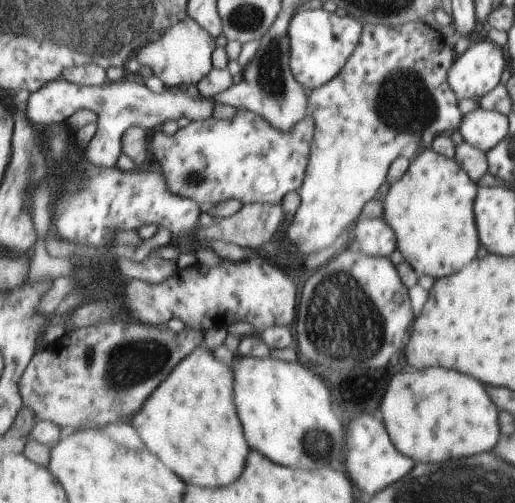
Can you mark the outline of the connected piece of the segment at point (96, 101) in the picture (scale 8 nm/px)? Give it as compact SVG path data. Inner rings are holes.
M125 75L122 79L108 81L95 87L77 85L77 83L71 83L67 79L58 78L47 83L47 85L43 85L36 92L32 92L26 111L29 121L42 128L66 123L72 115L77 114L82 109L93 111L97 115L98 122L97 143L95 143L94 138L94 144L90 147L89 153L87 153L87 159L89 159L89 162L99 165L99 167L115 167L117 159L121 157L121 139L123 139L125 131L130 127L142 127L152 132L160 129L165 121L177 120L181 119L181 117L186 117L188 120L211 119L213 113L215 113L215 102L213 98L206 98L203 95L202 97L191 97L189 93L185 95L184 90L167 89L165 93L153 93L147 87L145 80L135 76Z

